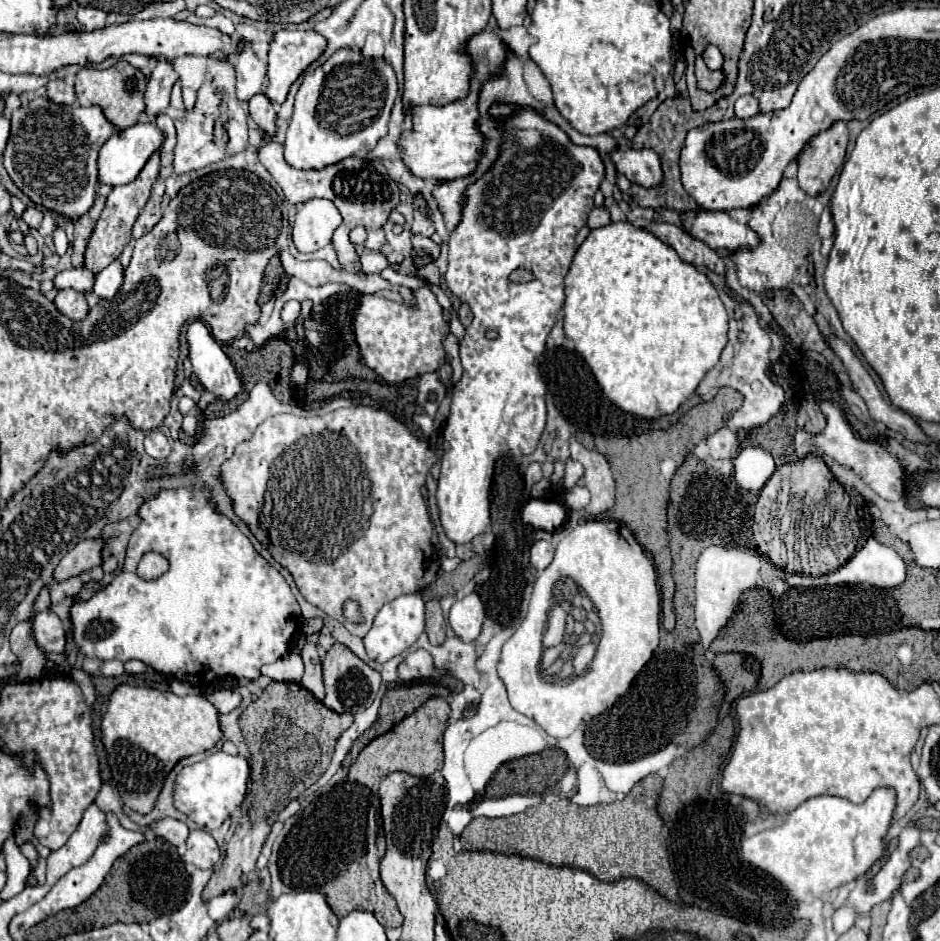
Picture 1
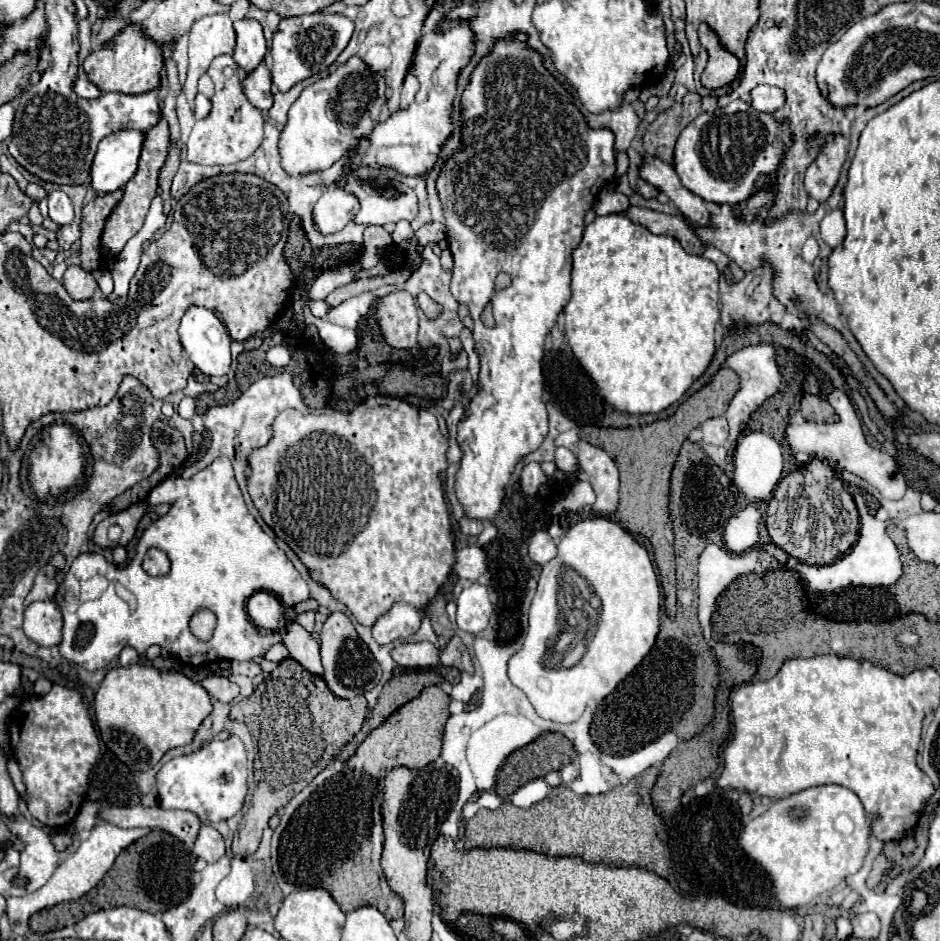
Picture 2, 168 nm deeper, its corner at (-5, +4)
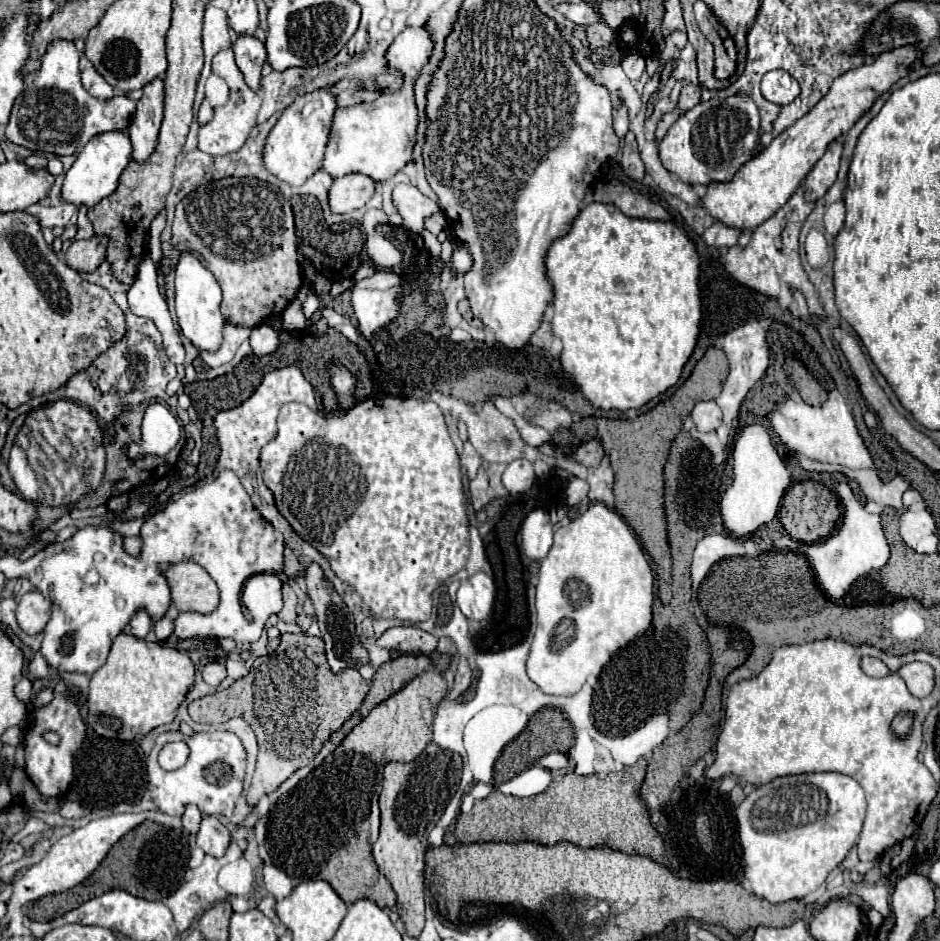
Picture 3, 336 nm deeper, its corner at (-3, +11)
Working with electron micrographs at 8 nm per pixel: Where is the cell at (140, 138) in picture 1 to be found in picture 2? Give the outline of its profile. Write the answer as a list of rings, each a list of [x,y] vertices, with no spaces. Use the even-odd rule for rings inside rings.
[[[122,129],[104,137],[92,163],[90,185],[98,195],[124,187],[138,169],[138,159],[146,133],[138,129]]]

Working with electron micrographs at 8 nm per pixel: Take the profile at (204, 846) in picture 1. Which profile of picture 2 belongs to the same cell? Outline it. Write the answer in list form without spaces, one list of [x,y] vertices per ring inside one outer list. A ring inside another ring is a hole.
[[[202,825],[202,827],[200,827],[200,833],[198,833],[198,839],[196,839],[196,843],[194,843],[192,853],[194,853],[196,857],[208,861],[208,863],[218,861],[218,859],[226,853],[222,835],[220,835],[214,827]]]

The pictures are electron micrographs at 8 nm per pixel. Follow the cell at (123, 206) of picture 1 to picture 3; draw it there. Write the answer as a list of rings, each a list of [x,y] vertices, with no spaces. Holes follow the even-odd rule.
[[[154,78],[142,88],[142,98],[136,102],[136,112],[128,126],[128,134],[134,146],[134,160],[144,162],[158,142],[164,110],[164,80]]]

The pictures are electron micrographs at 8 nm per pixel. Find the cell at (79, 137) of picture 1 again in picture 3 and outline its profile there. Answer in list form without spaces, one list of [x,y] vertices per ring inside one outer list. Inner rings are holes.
[[[58,40],[52,42],[42,56],[42,66],[34,82],[28,84],[16,98],[6,126],[6,138],[14,144],[26,146],[32,152],[70,156],[78,154],[96,134],[128,128],[134,106],[136,102],[126,94],[118,94],[106,102],[90,96],[80,82],[78,50],[74,42]]]

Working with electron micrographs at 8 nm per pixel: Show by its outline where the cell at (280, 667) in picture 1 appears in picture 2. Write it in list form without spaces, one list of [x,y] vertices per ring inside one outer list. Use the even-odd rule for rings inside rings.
[[[274,645],[266,655],[264,655],[264,659],[268,659],[268,661],[274,661],[274,663],[280,663],[280,661],[284,661],[284,659],[290,659],[292,655],[290,655],[290,651],[288,651],[288,647],[286,645]]]

